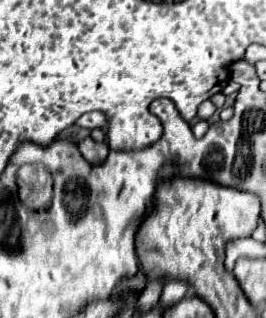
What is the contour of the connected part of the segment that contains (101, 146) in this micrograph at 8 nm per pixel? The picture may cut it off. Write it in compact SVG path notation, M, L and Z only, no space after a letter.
M85 137L81 143L79 143L79 151L83 153L83 157L89 161L89 163L101 163L105 157L107 157L107 143L97 143L93 141L91 137Z

